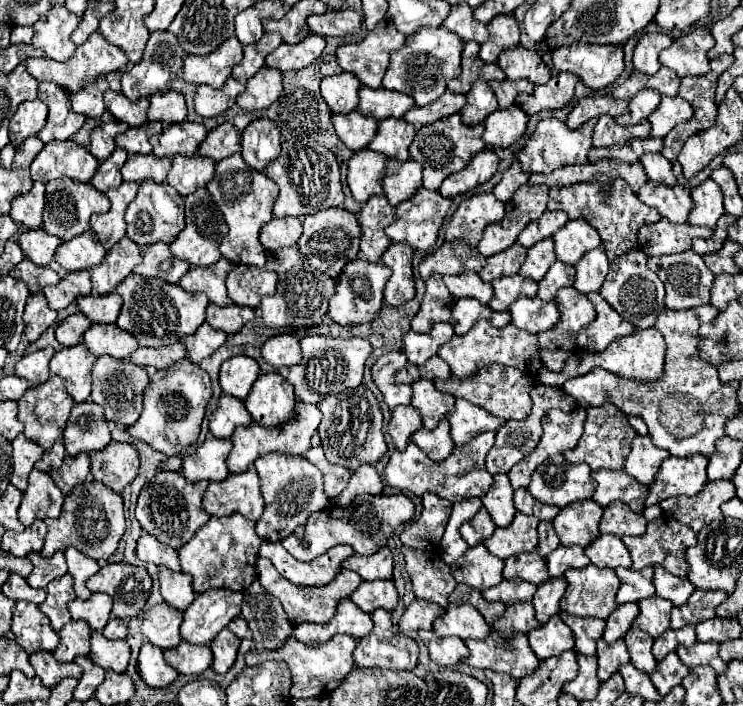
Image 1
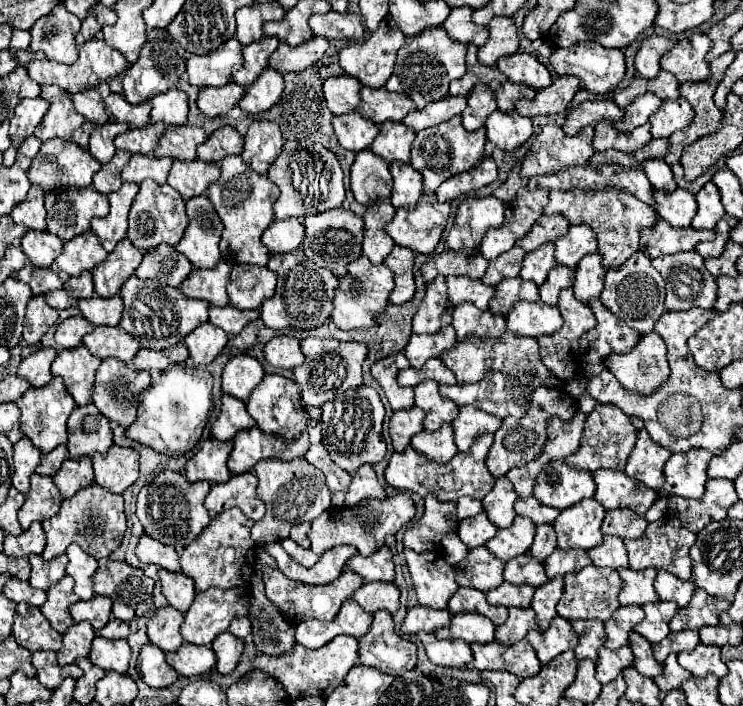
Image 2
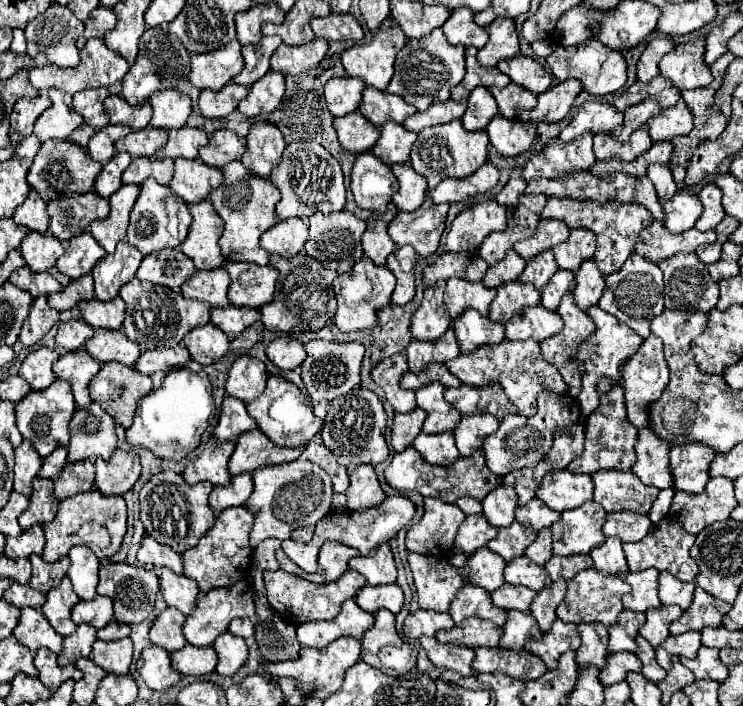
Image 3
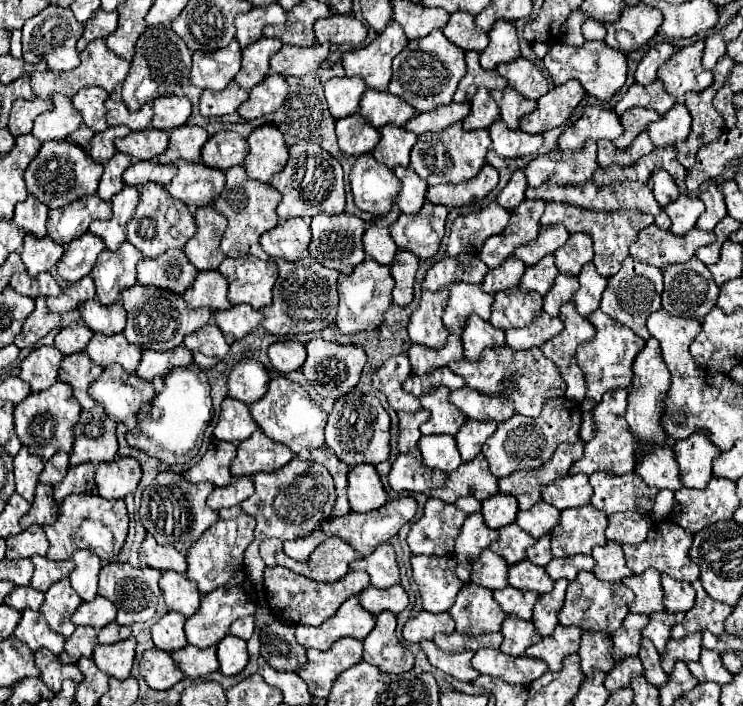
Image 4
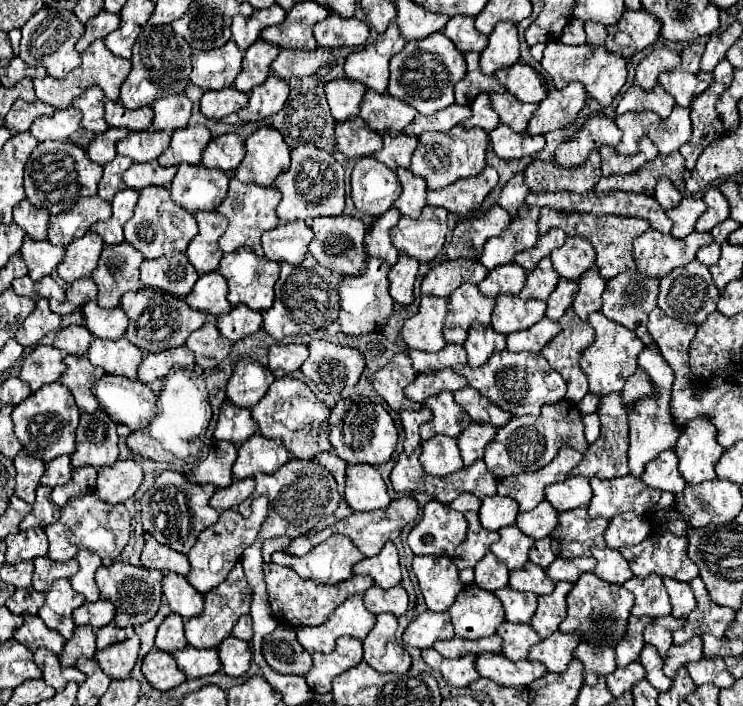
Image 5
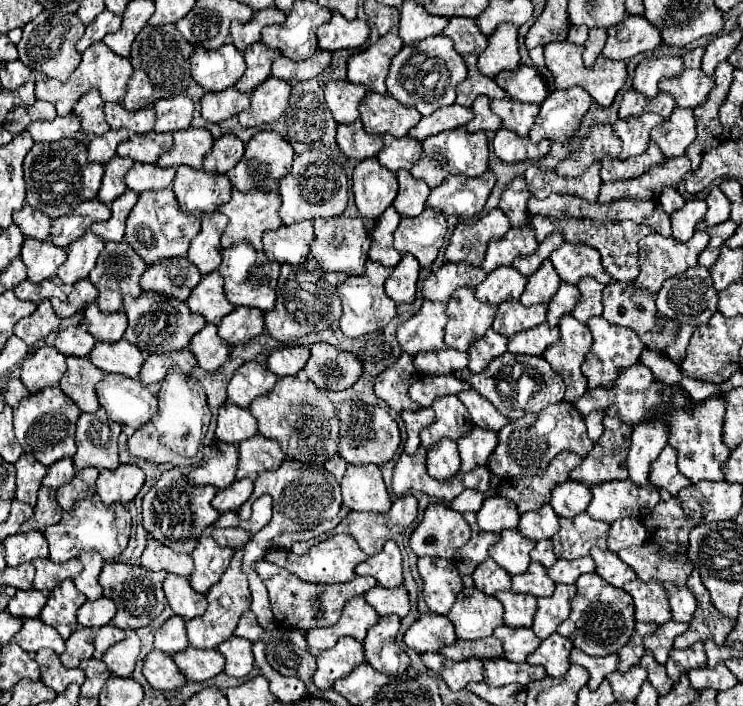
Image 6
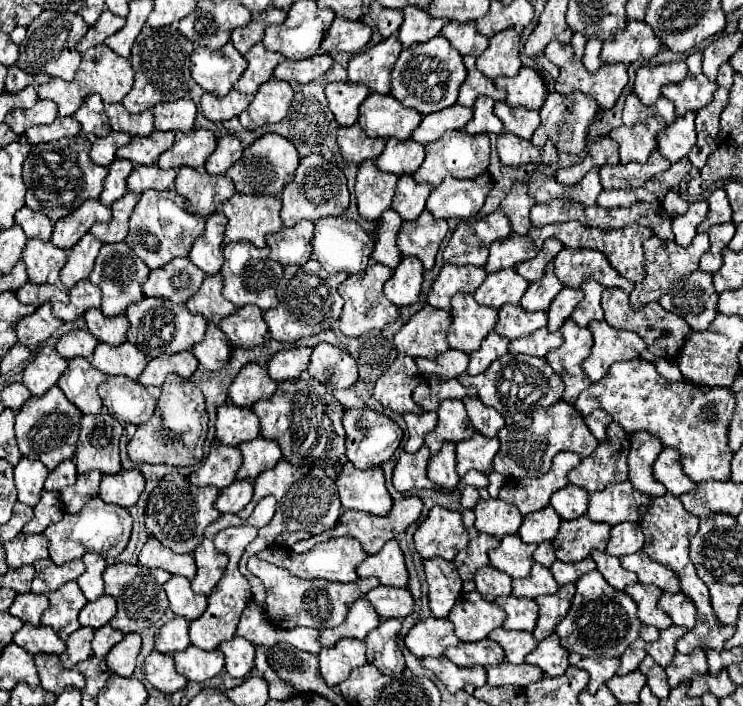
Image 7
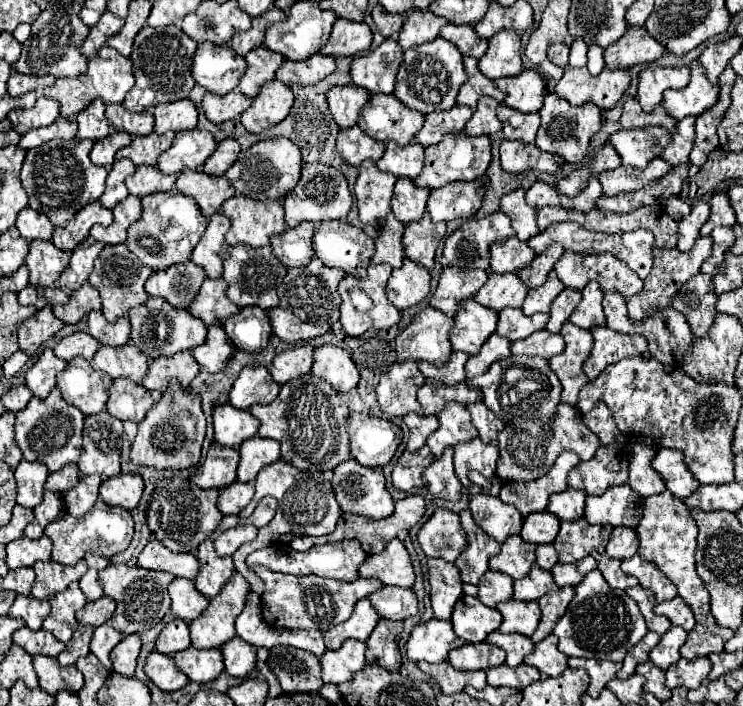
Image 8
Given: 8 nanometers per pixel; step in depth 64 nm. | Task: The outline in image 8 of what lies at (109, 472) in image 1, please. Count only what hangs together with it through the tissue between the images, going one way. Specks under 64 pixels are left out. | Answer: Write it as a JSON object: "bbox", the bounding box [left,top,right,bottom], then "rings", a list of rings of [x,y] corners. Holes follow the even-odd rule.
{"bbox":[100,474,144,510],"rings":[[[120,474],[116,478],[108,478],[100,486],[100,498],[106,504],[120,506],[126,510],[134,510],[142,498],[144,480],[140,474]]]}

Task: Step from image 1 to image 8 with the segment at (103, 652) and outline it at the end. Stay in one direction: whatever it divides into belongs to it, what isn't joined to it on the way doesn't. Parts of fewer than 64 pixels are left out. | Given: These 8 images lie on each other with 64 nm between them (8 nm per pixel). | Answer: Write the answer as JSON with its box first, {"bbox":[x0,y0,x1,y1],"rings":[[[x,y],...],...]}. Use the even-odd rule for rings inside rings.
{"bbox":[112,634,142,676],"rings":[[[130,634],[124,640],[120,640],[120,644],[116,644],[116,648],[112,650],[112,662],[114,662],[114,672],[122,674],[122,676],[134,676],[136,664],[138,664],[138,654],[140,654],[142,642],[138,634]]]}

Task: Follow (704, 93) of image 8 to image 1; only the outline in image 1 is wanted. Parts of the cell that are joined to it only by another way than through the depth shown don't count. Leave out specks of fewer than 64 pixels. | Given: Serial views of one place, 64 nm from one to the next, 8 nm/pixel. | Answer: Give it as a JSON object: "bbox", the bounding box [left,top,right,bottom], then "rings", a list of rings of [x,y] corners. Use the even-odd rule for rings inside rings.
{"bbox":[660,28,714,78],"rings":[[[706,28],[682,34],[670,48],[660,52],[660,64],[674,70],[678,78],[704,76],[708,72],[708,50],[714,46],[714,38]]]}

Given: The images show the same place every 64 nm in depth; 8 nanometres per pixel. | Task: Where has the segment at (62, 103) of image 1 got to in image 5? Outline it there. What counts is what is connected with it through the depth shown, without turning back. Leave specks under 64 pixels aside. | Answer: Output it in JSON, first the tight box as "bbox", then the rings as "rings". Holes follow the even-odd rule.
{"bbox":[32,108,80,142],"rings":[[[76,108],[56,110],[54,116],[42,116],[32,122],[32,136],[38,142],[44,140],[68,140],[80,128],[80,112]]]}

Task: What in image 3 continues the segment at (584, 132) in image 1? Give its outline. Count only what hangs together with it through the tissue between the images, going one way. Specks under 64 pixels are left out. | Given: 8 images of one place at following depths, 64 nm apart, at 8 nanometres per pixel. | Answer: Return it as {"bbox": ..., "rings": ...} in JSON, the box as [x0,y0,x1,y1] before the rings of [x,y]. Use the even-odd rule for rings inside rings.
{"bbox":[522,134,596,182],"rings":[[[584,134],[572,144],[564,144],[558,138],[552,138],[542,148],[542,152],[530,156],[522,170],[522,176],[526,182],[536,178],[554,180],[564,174],[576,174],[584,170],[588,172],[594,162],[596,156],[592,150],[592,134]]]}

